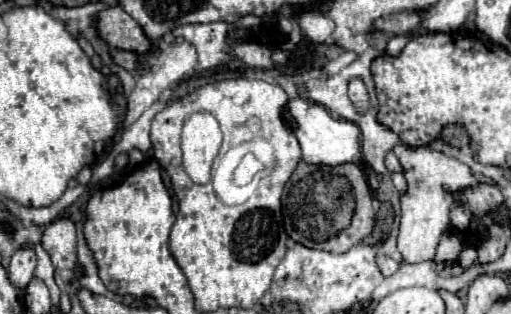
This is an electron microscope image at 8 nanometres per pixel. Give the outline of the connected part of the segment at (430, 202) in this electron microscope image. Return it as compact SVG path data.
M398 145L398 147L394 147L394 155L400 159L400 163L404 167L406 181L408 181L408 193L402 195L402 219L400 219L398 249L400 249L400 253L402 253L402 257L404 257L406 263L420 263L420 261L434 259L434 253L436 253L436 247L438 247L438 241L440 241L442 233L450 229L448 211L450 211L452 201L456 201L452 197L452 193L454 191L462 191L464 187L472 187L472 185L478 185L478 183L492 183L492 181L488 177L482 177L482 175L470 171L464 163L454 161L452 157L448 157L444 153L438 153L438 151L430 149L430 147L410 149L406 145Z

